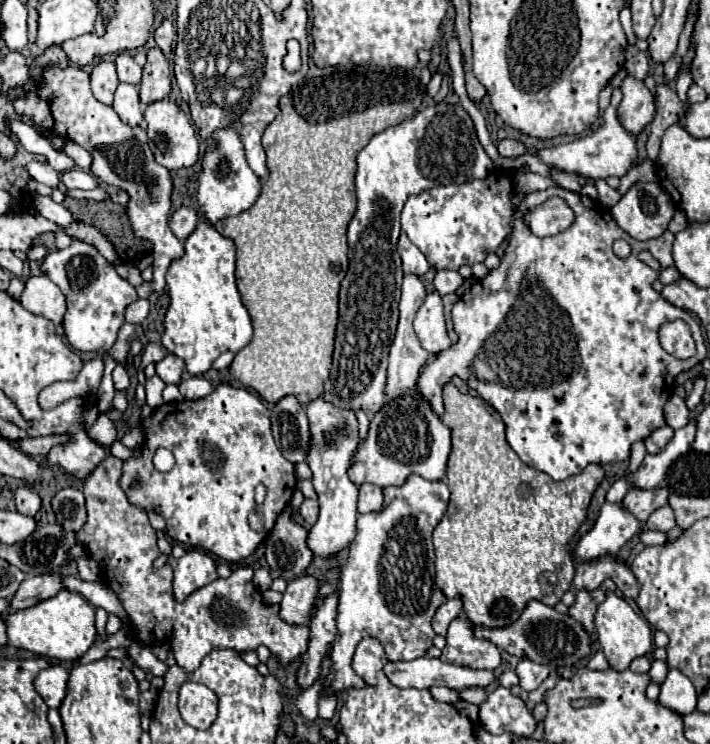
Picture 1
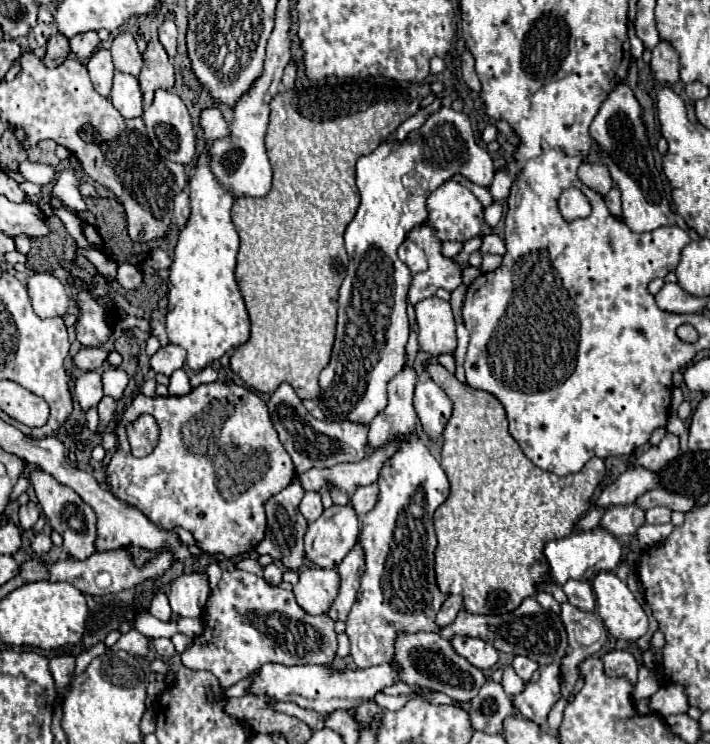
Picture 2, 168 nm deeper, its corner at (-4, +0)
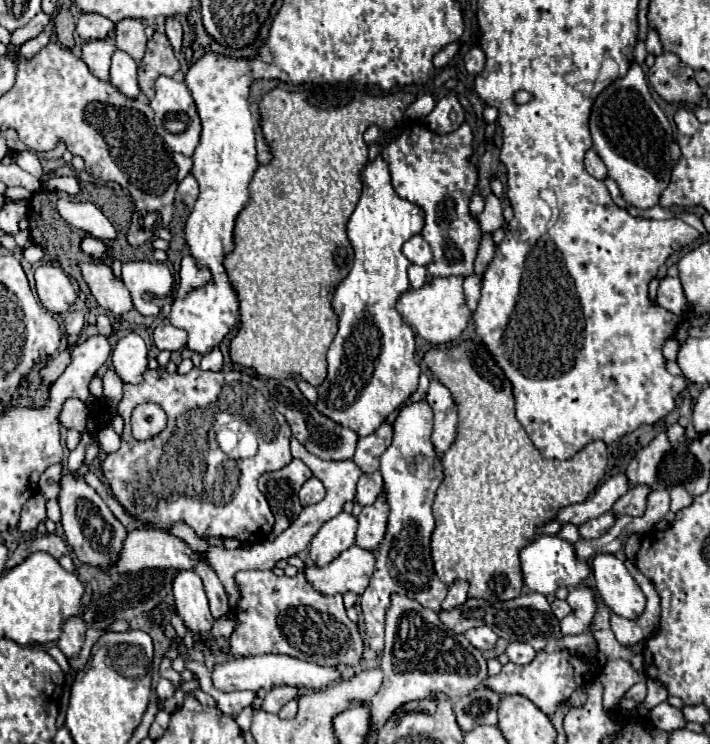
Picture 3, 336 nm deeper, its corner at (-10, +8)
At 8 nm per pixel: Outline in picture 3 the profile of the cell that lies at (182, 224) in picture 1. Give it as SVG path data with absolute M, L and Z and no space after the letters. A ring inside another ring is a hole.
M188 174L188 176L180 182L178 194L180 194L182 202L192 210L192 204L196 202L196 196L198 196L198 184L196 184L196 180L194 180L192 174Z

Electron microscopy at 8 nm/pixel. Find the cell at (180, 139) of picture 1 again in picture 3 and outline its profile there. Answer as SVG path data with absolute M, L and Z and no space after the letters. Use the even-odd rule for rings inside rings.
M160 76L156 80L156 96L154 100L150 100L150 108L154 110L154 124L158 128L158 134L164 138L166 146L184 156L192 156L200 142L200 118L186 84L176 82L168 76Z

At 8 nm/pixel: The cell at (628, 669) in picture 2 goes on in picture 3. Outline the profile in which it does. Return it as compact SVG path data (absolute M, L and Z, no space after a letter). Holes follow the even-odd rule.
M618 658L618 660L608 660L598 678L606 688L604 708L612 710L620 702L620 698L624 698L624 694L630 690L630 686L644 682L648 676L644 672L634 670L634 666L628 660Z

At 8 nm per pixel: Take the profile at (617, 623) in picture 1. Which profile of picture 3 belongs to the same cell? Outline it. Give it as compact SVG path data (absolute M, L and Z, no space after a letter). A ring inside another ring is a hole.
M596 554L592 558L592 574L600 596L614 614L636 620L644 612L646 598L640 586L614 554Z

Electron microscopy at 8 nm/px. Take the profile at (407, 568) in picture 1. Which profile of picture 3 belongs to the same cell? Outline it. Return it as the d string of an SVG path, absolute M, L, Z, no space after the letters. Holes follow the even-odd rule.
M418 402L412 406L404 406L394 422L394 440L388 446L388 450L380 456L384 494L390 506L388 530L378 548L370 584L360 596L366 644L376 654L382 654L384 650L384 624L386 624L386 610L390 608L392 602L392 594L414 598L424 608L434 610L436 614L440 612L442 600L448 594L448 586L444 586L434 574L430 556L430 538L434 532L432 502L438 486L444 480L442 462L434 450L430 436L432 436L432 410L428 408L428 404Z

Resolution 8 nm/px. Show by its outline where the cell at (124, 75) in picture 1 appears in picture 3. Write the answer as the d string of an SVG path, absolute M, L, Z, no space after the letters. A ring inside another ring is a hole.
M132 18L118 22L116 24L116 46L118 46L118 50L124 50L136 62L140 62L146 52L144 24L140 20L132 20Z

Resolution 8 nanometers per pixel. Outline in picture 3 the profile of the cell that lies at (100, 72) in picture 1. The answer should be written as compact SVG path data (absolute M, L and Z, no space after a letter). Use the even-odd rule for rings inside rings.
M112 38L92 40L92 42L84 44L82 60L88 64L88 68L94 76L108 82L110 80L110 62L112 62L114 52L116 52L116 42Z

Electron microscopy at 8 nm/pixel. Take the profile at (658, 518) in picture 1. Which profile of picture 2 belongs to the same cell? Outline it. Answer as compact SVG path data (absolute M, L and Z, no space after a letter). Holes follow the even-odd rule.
M654 506L646 510L646 524L666 524L670 522L670 510L664 506Z

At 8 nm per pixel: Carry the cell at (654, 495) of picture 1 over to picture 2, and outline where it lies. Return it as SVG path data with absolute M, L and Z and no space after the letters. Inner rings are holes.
M612 506L600 518L602 528L606 532L614 532L614 536L632 536L644 524L644 510L638 506Z

